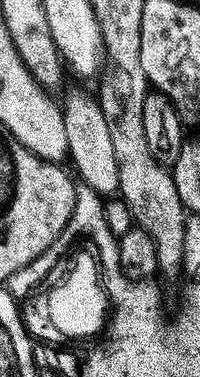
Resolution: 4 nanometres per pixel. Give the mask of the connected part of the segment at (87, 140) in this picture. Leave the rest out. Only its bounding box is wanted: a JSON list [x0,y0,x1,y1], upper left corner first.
[62,91,119,197]

